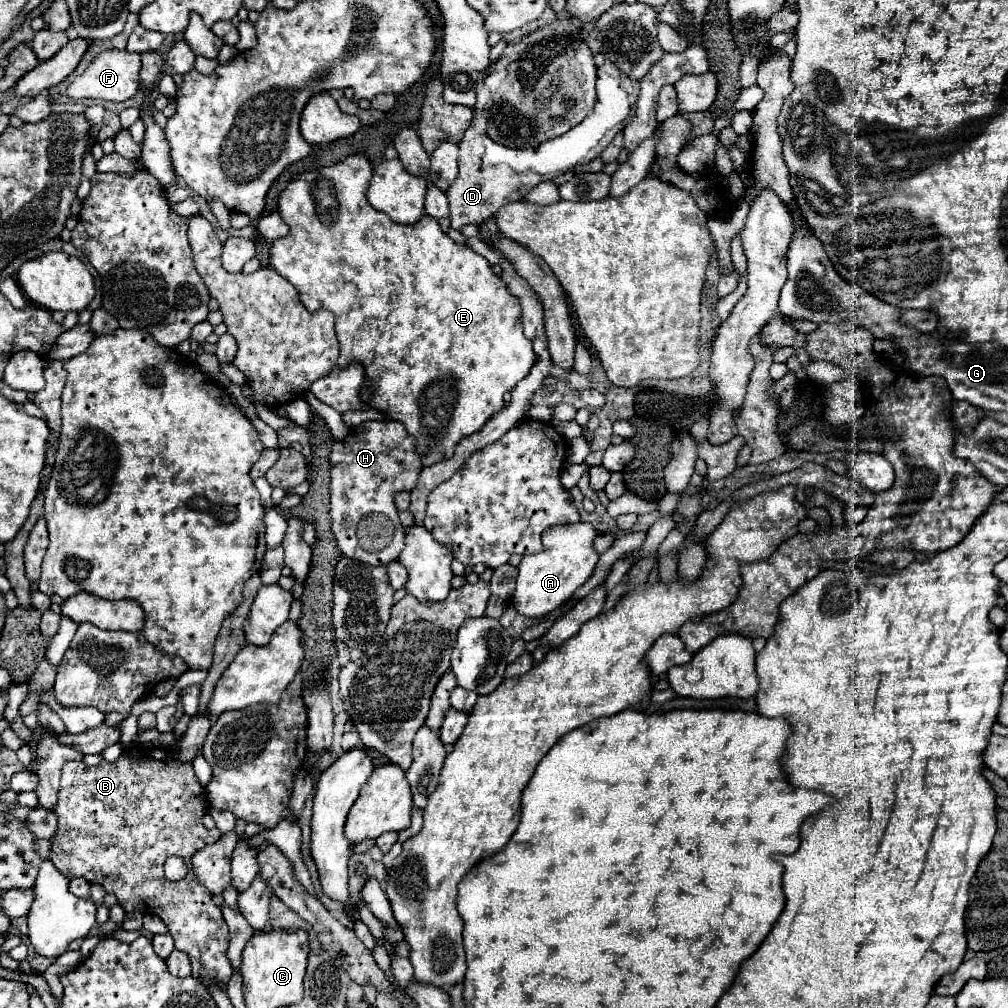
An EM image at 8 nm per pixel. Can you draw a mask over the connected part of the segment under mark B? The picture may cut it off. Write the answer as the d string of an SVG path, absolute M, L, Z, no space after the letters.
M163 747L139 749L139 755L123 751L123 755L109 765L90 767L82 761L65 763L61 775L59 799L55 805L57 833L51 841L51 861L67 877L85 877L89 883L99 883L107 893L117 897L125 913L139 911L141 915L155 915L169 927L175 939L175 949L189 955L193 977L215 979L223 987L231 979L231 965L227 959L229 929L225 925L221 909L213 903L211 893L189 871L179 881L169 881L163 873L163 863L171 855L183 857L189 865L193 853L209 843L215 843L221 833L217 829L205 829L203 817L207 813L205 787L197 781L193 765L173 759L173 753Z

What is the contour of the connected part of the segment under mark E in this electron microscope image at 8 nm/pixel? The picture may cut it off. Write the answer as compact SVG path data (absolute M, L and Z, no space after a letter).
M355 153L355 155L349 155L347 159L335 163L333 167L323 167L319 171L303 173L297 179L289 181L287 189L279 195L279 215L289 225L289 235L273 241L269 263L279 275L283 275L293 287L297 287L297 291L301 293L301 303L307 309L329 309L335 313L335 317L337 317L335 331L337 331L337 339L341 345L339 365L343 367L351 361L359 361L365 367L365 373L367 373L365 393L369 397L365 401L371 407L385 411L389 415L389 419L401 421L405 425L405 429L417 439L417 449L421 453L423 465L429 467L441 459L449 459L461 437L477 433L493 413L503 409L503 405L505 405L503 395L507 391L511 391L521 379L527 377L527 373L531 371L533 361L535 361L535 351L533 351L533 341L523 335L519 297L515 297L507 289L501 275L497 275L493 271L489 261L481 259L467 245L451 241L441 231L439 223L429 215L423 215L413 225L399 225L399 223L393 223L387 215L373 209L367 201L367 187L371 183L371 177L373 177L371 161L363 153Z

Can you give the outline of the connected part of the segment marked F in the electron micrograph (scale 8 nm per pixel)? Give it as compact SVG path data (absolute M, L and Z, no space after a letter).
M107 49L101 51L91 65L85 69L83 75L79 75L69 87L67 95L75 101L79 99L105 99L105 101L127 101L139 91L139 69L141 69L141 55L119 51L119 49Z

